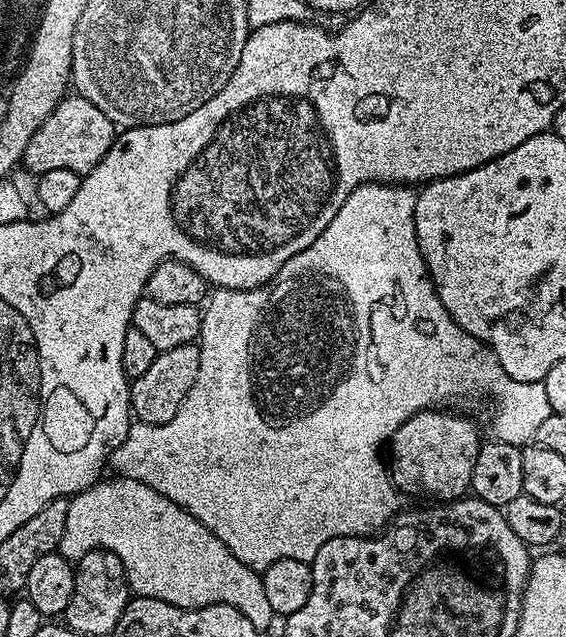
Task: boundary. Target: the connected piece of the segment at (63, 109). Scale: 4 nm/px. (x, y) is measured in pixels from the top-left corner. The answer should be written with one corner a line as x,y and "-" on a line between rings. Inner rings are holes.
76,93
70,94
57,104
51,112
35,129
35,137
27,141
27,149
23,158
23,167
33,171
34,176
47,173
47,169
71,169
79,176
85,176
111,149
115,138
115,125
91,101
87,101

